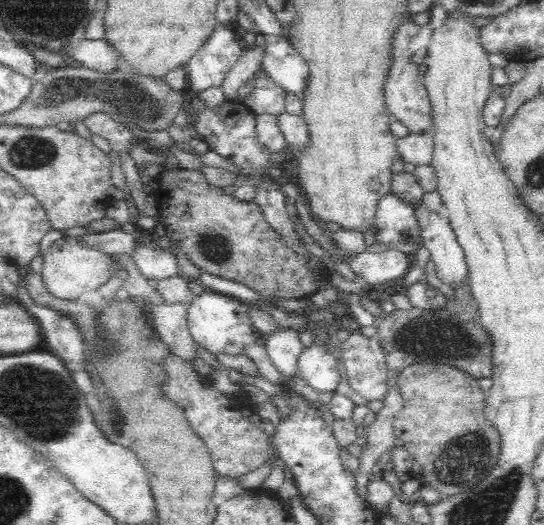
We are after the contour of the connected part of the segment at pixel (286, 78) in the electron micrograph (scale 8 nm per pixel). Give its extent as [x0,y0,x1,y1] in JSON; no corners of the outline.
[262,36,309,100]

